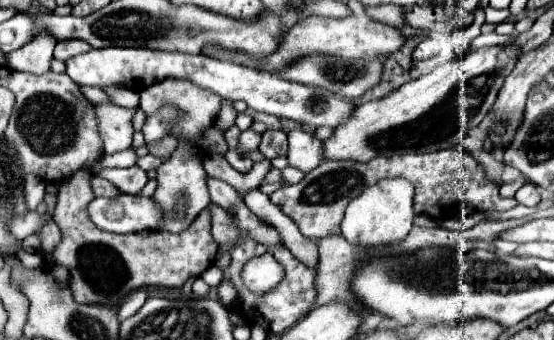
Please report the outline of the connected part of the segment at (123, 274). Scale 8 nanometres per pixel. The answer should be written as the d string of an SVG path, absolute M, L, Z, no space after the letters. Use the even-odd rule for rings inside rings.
M88 169L76 171L72 181L66 179L58 191L58 205L54 211L54 223L62 231L62 239L56 245L52 257L56 265L70 271L70 291L74 301L90 305L118 307L122 299L140 287L182 287L188 279L206 271L218 251L218 243L210 233L210 213L204 209L196 221L182 233L168 231L142 231L116 235L100 231L88 217L86 205L94 199L90 189L92 173Z

